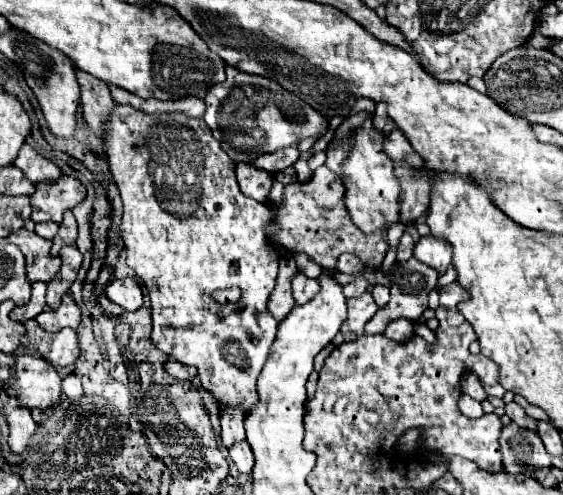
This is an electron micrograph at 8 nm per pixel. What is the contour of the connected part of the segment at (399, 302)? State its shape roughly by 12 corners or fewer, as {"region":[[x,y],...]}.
{"region":[[414,256],[390,276],[390,302],[366,324],[376,334],[426,310],[438,272]]}

